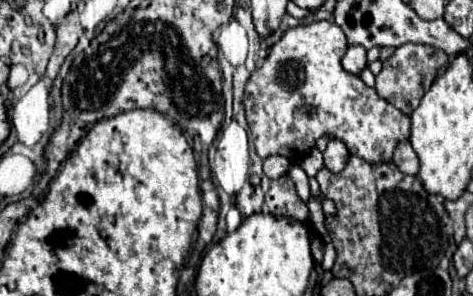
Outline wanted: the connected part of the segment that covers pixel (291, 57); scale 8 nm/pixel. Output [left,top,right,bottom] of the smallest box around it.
[243,21,411,163]

